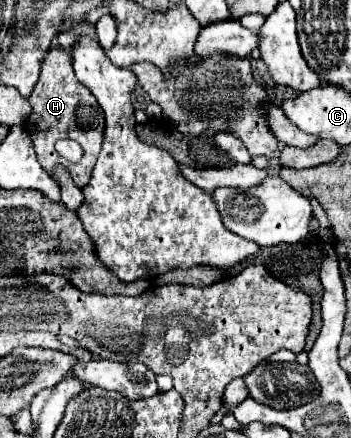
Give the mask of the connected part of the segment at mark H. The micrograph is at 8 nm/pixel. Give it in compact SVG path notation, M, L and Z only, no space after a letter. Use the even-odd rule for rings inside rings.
M54 47L46 55L46 61L42 63L40 79L34 85L28 101L32 105L32 113L26 119L26 129L30 131L30 137L32 137L32 143L34 143L40 165L50 173L54 169L54 165L62 163L72 173L74 183L78 187L84 187L86 181L90 179L92 167L94 167L96 157L98 157L98 153L102 149L104 113L102 113L98 101L94 99L94 95L82 83L78 83L78 79L74 77L72 57L70 57L68 51L64 51L60 47ZM58 139L74 139L74 141L78 141L82 145L82 149L84 149L84 157L78 163L64 161L54 149L54 143Z

